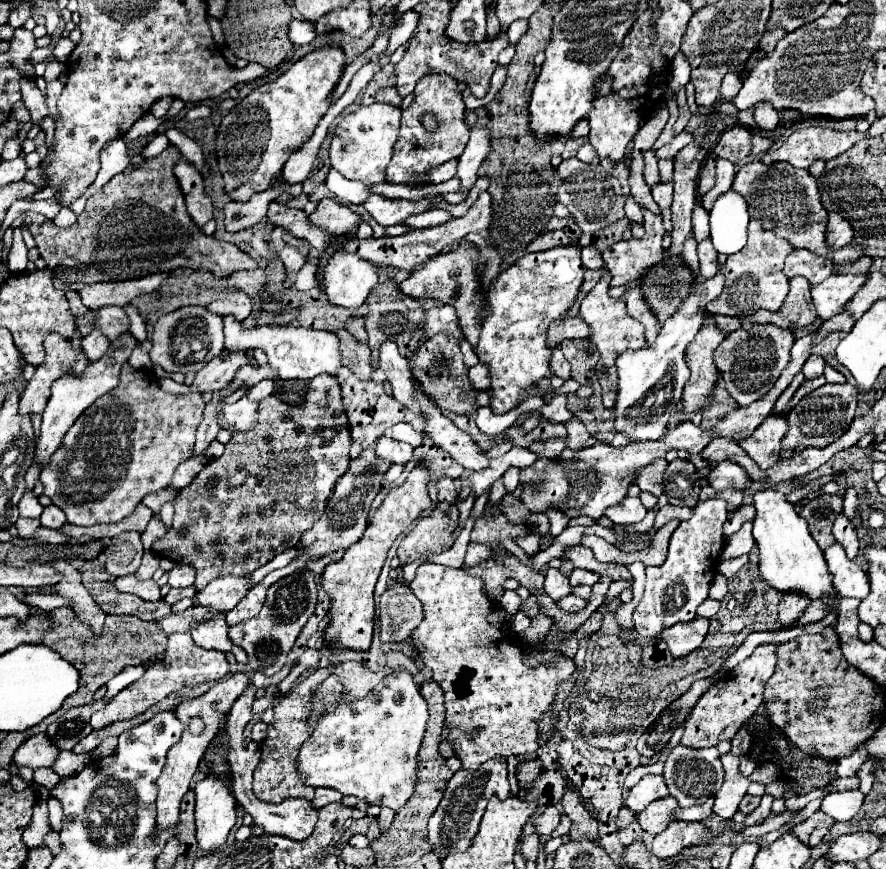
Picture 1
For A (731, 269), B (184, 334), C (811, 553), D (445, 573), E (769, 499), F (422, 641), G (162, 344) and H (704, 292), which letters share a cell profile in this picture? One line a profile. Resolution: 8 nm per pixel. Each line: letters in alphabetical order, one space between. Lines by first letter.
A
B G
C E
D F
H

